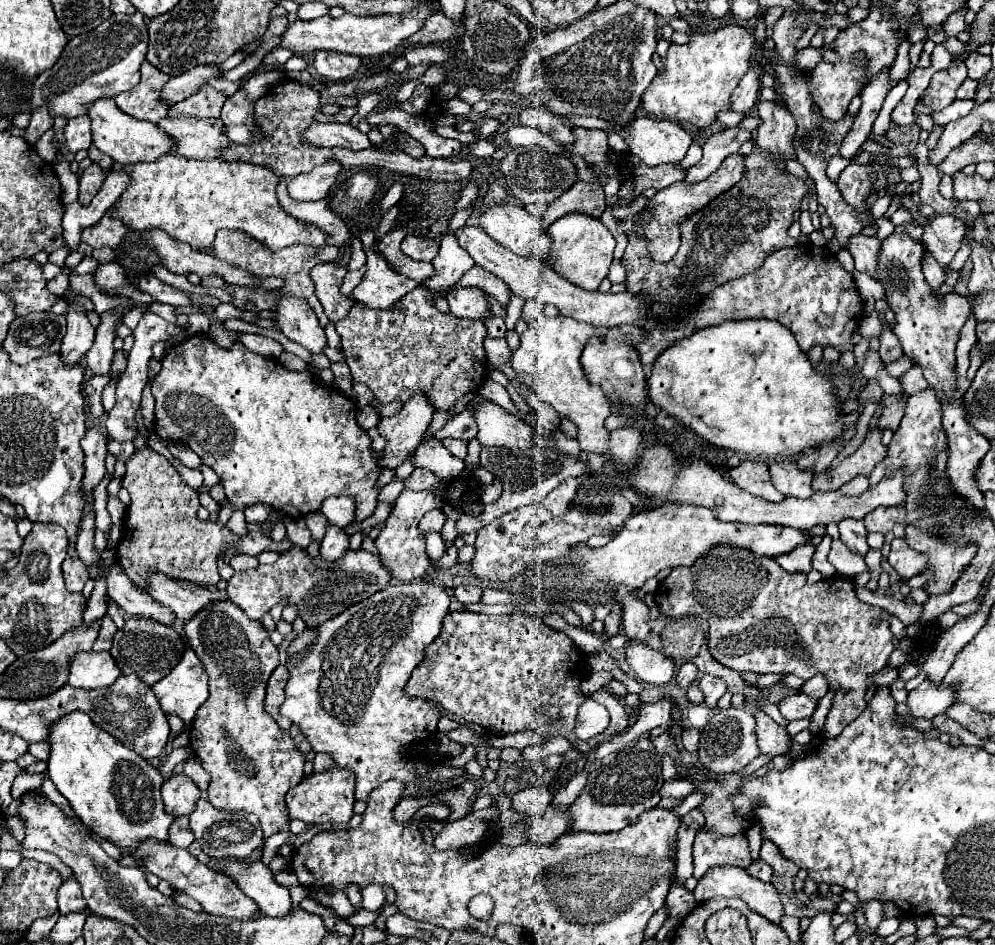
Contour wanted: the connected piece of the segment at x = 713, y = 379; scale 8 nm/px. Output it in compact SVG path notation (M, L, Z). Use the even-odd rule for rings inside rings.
M726 321L722 325L698 329L694 335L676 341L672 347L662 351L660 357L656 357L652 375L646 379L646 387L654 405L664 399L664 411L668 415L674 415L682 425L704 437L708 443L732 449L742 455L750 455L752 459L760 459L764 463L768 463L768 459L772 457L784 459L808 447L828 443L842 431L840 403L836 401L832 383L810 365L806 353L798 347L790 329L780 325L778 321ZM672 375L680 375L680 381L684 381L684 375L688 375L686 381L692 381L692 385L696 385L678 395L678 405L676 401L672 401L672 397L668 397Z

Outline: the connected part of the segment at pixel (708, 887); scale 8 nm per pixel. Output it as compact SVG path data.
M720 867L712 869L712 873L704 875L704 881L698 881L694 889L696 901L708 901L716 895L722 897L740 897L748 903L748 907L768 921L780 925L784 917L784 907L780 903L780 895L772 883L762 883L750 877L744 869L736 867Z

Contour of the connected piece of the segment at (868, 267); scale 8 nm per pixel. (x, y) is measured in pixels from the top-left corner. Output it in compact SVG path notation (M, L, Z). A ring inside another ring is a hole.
M862 233L858 235L852 235L848 239L848 245L846 249L852 253L854 257L854 265L856 265L856 271L862 271L862 273L868 273L872 277L876 277L876 257L878 257L878 251L880 251L880 239L878 237L866 237Z

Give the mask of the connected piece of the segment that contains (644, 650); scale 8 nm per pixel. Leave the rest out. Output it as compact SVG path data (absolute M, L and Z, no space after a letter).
M628 641L626 663L646 685L664 685L672 679L674 663L644 641Z

